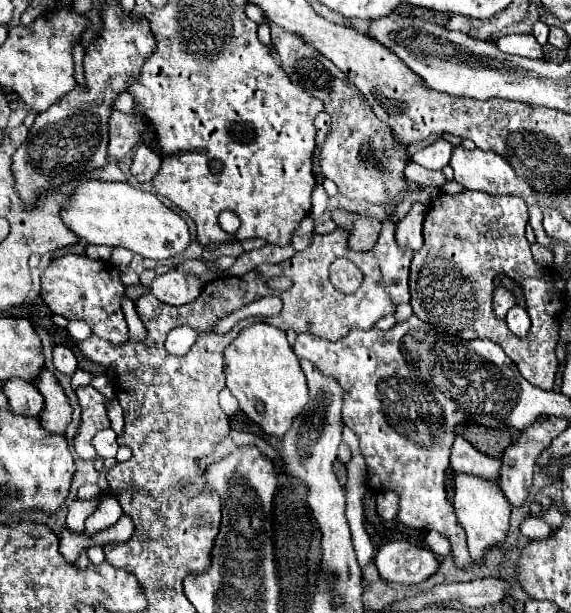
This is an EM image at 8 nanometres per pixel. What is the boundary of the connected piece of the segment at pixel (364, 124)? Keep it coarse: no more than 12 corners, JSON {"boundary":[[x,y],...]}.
{"boundary":[[270,20],[288,78],[322,98],[322,174],[384,204],[406,150],[340,68]]}

